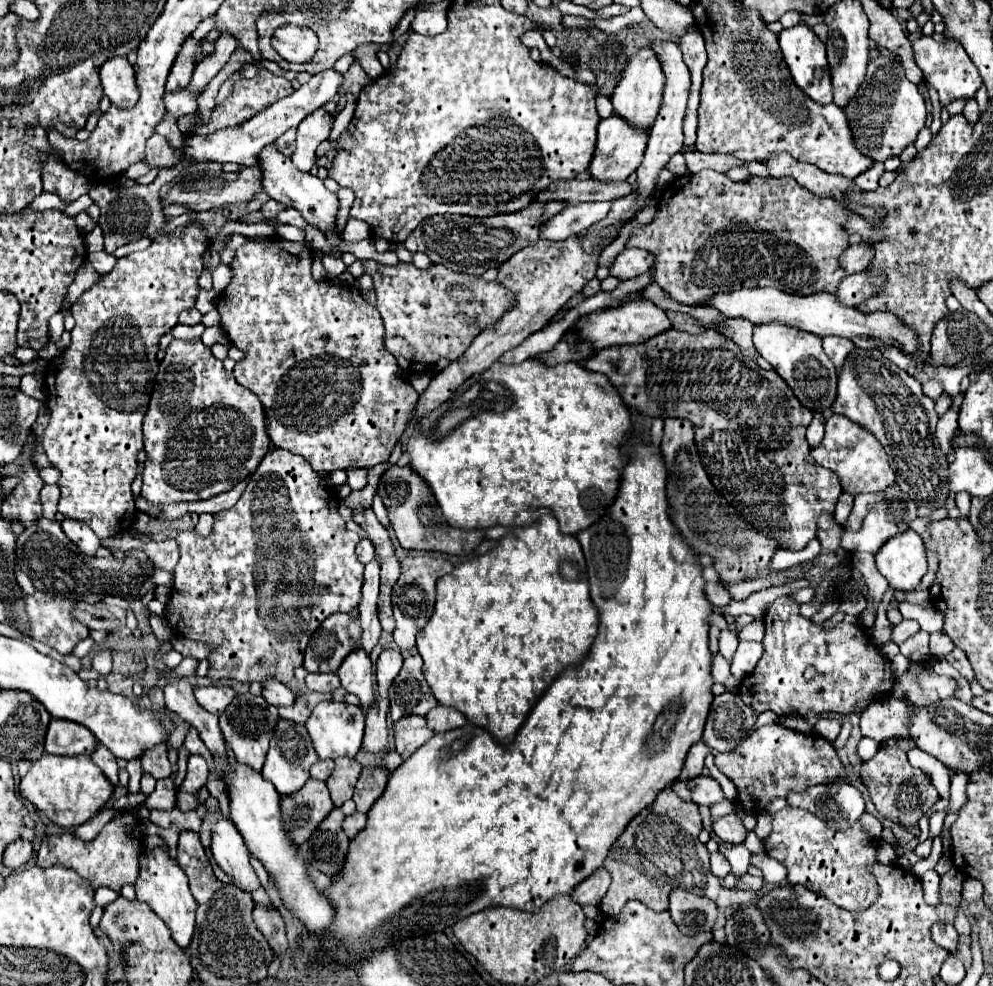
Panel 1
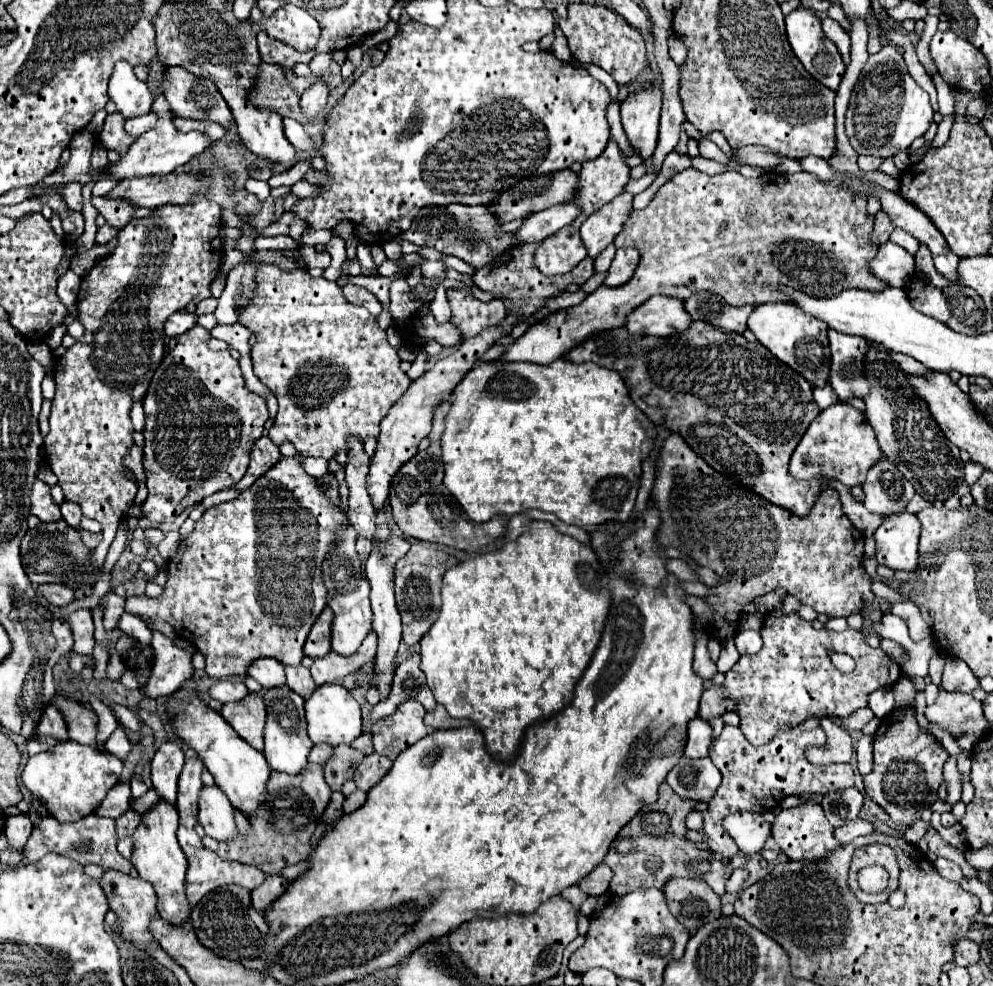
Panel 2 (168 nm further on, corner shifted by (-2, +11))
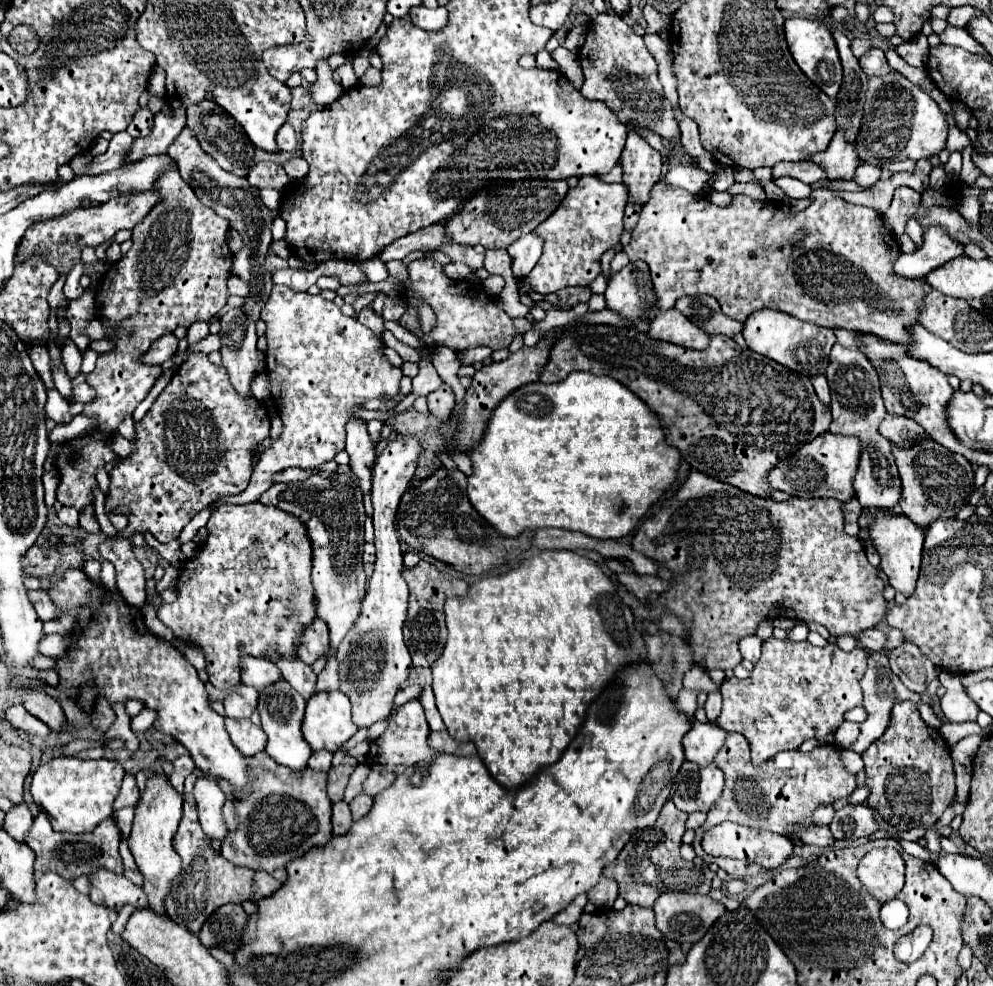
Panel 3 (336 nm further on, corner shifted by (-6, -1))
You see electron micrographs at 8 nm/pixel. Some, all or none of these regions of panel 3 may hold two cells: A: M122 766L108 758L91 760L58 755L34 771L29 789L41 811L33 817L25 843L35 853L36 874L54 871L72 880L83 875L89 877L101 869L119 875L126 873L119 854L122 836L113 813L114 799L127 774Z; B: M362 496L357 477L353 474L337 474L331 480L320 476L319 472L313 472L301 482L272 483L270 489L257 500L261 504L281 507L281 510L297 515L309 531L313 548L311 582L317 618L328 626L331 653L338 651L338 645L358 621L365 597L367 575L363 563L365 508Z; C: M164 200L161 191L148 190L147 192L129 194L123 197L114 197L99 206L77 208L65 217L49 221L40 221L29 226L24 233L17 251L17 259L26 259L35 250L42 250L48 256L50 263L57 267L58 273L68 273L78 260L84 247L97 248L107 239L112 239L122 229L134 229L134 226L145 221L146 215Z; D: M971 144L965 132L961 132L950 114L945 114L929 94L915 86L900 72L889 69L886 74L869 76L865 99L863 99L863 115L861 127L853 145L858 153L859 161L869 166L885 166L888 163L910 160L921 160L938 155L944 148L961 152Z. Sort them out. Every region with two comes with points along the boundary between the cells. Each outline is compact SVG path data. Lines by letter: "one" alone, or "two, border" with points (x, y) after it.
A: two, border (41, 811), (45, 813), (54, 829), (73, 833), (90, 831), (105, 817), (113, 816)
B: one
C: one
D: two, border (945, 114), (944, 118), (947, 125), (945, 147)

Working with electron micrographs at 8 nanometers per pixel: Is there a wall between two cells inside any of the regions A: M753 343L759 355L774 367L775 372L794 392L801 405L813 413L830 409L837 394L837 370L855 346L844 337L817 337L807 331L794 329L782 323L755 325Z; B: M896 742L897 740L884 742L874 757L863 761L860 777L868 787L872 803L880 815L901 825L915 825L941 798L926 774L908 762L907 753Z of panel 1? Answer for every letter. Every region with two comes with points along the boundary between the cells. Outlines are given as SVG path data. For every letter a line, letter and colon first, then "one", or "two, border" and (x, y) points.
A: two, border (823, 338), (823, 350), (837, 369)
B: one

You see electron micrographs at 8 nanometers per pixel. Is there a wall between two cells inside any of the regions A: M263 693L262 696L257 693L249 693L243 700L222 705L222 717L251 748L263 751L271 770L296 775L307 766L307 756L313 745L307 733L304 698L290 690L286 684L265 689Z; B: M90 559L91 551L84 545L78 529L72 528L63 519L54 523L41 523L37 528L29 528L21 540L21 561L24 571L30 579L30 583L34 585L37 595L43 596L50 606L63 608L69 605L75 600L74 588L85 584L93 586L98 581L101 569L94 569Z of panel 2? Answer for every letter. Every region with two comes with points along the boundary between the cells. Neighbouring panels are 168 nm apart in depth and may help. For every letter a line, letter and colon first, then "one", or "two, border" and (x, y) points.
A: two, border (263, 695), (262, 700), (265, 710), (265, 721), (262, 731), (263, 750)
B: two, border (34, 586), (40, 583), (60, 582), (68, 584), (73, 588)

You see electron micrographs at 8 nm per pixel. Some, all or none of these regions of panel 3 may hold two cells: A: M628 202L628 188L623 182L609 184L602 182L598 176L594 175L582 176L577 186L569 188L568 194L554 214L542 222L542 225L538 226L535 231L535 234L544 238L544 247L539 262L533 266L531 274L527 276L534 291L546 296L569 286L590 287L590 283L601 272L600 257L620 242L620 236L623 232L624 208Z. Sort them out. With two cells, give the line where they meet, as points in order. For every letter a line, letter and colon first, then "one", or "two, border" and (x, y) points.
A: one

